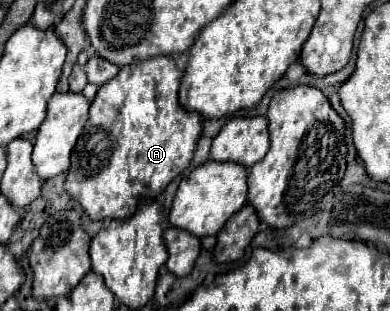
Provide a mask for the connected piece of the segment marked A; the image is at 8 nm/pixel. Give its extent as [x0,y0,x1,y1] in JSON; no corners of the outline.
[66,56,202,220]

